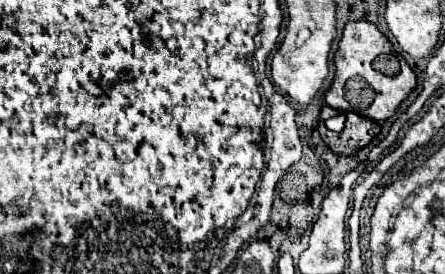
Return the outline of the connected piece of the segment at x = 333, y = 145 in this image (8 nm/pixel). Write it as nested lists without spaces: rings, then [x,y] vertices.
[[[347,112],[345,114],[345,128],[341,134],[337,132],[331,132],[325,128],[323,120],[319,124],[319,134],[323,138],[323,142],[335,152],[335,154],[341,154],[341,156],[353,156],[357,154],[363,146],[367,146],[377,134],[381,132],[379,124],[371,122],[371,120],[365,120],[363,116],[357,116],[353,112]]]

